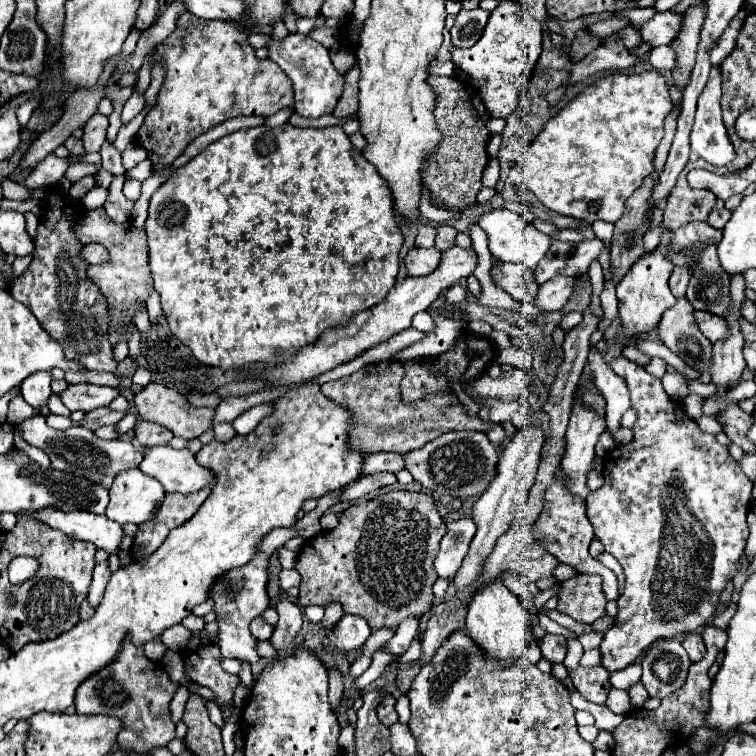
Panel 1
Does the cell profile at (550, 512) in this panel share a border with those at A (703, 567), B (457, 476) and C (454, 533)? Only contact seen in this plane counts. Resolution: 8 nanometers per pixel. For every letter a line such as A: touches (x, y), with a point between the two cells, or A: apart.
A: touches (587, 517)
B: apart
C: apart

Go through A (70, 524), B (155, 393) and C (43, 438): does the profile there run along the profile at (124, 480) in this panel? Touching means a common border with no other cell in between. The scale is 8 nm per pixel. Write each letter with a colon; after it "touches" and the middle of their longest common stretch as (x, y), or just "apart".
A: touches (113, 520)
B: apart
C: touches (121, 471)

